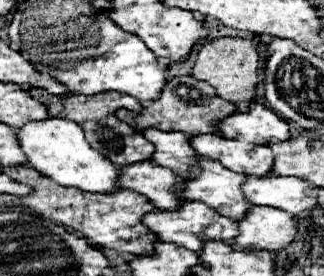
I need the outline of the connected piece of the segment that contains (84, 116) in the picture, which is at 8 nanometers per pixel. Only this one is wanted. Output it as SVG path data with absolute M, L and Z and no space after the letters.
M100 92L100 94L94 94L94 96L82 96L82 94L70 94L68 98L66 96L60 96L60 106L48 106L48 112L56 118L66 118L66 120L74 120L76 124L82 126L82 130L86 132L86 138L90 142L90 146L94 146L96 150L104 152L114 164L118 166L130 166L130 164L136 164L136 162L144 162L144 160L150 160L152 154L154 154L154 144L150 144L140 132L136 132L134 128L130 128L128 124L120 122L116 118L116 112L120 108L126 108L126 110L132 110L132 112L140 112L142 110L142 104L132 98L132 96L126 96L126 94L118 94L118 92Z

